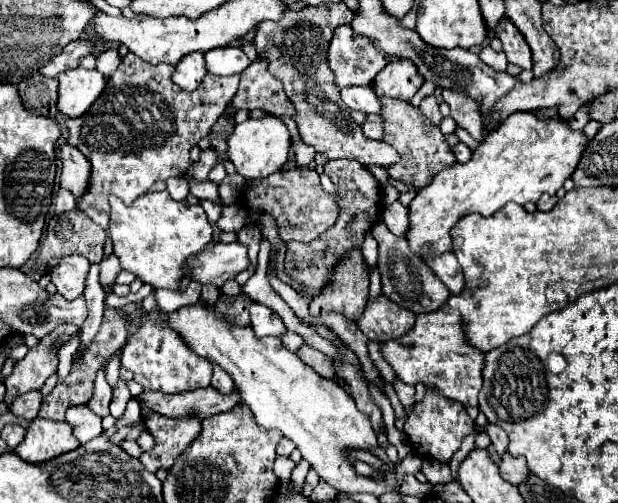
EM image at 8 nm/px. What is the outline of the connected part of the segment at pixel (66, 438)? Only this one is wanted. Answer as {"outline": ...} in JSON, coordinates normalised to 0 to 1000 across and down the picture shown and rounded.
{"outline":[[[58,831],[45,847],[42,871],[26,891],[26,903],[39,911],[39,918],[65,922],[97,903],[107,903],[123,887],[129,887],[129,879],[123,879],[123,871],[117,867],[117,851],[110,847],[110,839]]]}

